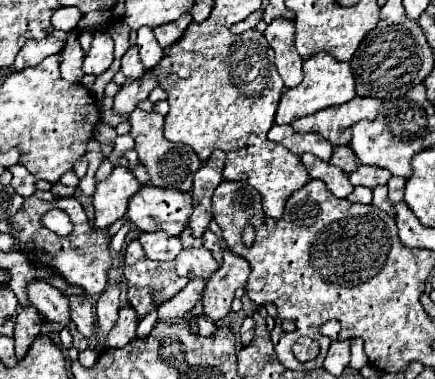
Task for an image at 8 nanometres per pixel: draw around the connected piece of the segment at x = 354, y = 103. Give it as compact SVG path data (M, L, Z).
M354 97L346 105L336 105L334 109L322 109L322 113L300 117L292 123L292 129L298 133L318 133L332 145L348 145L350 127L362 119L374 119L378 109L380 99Z

